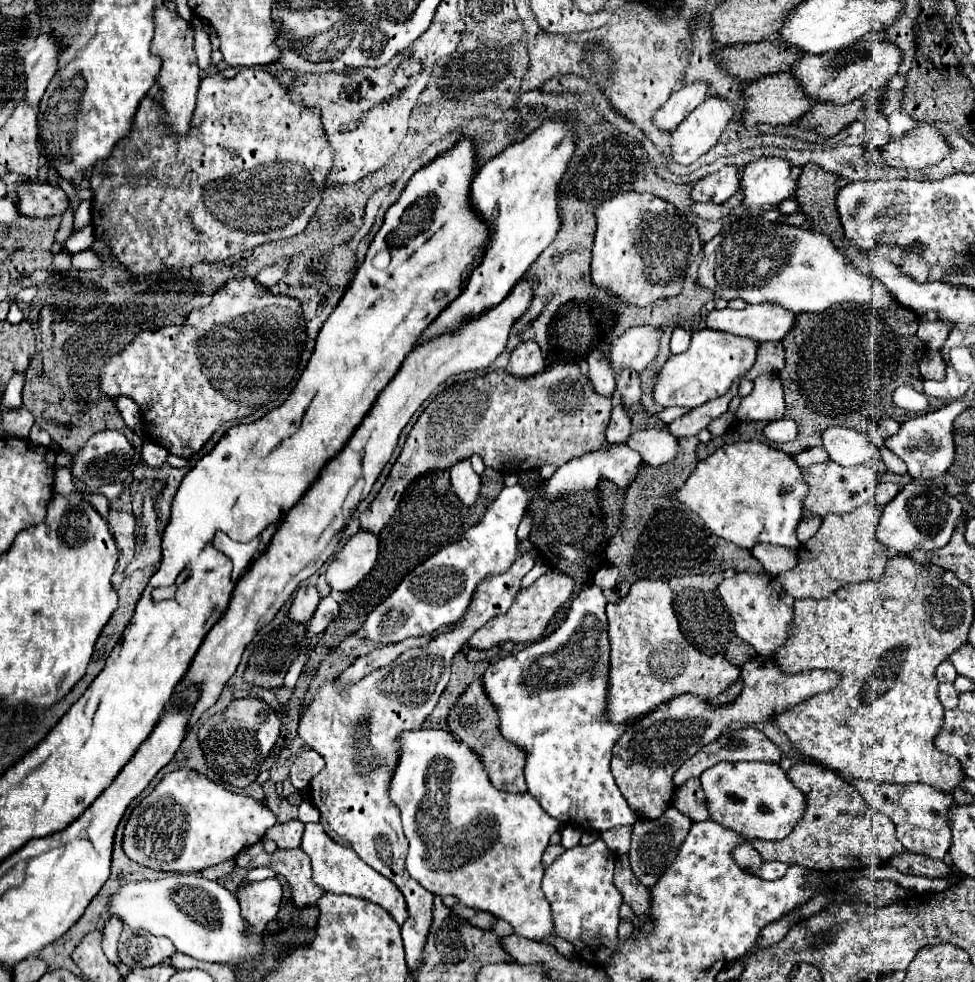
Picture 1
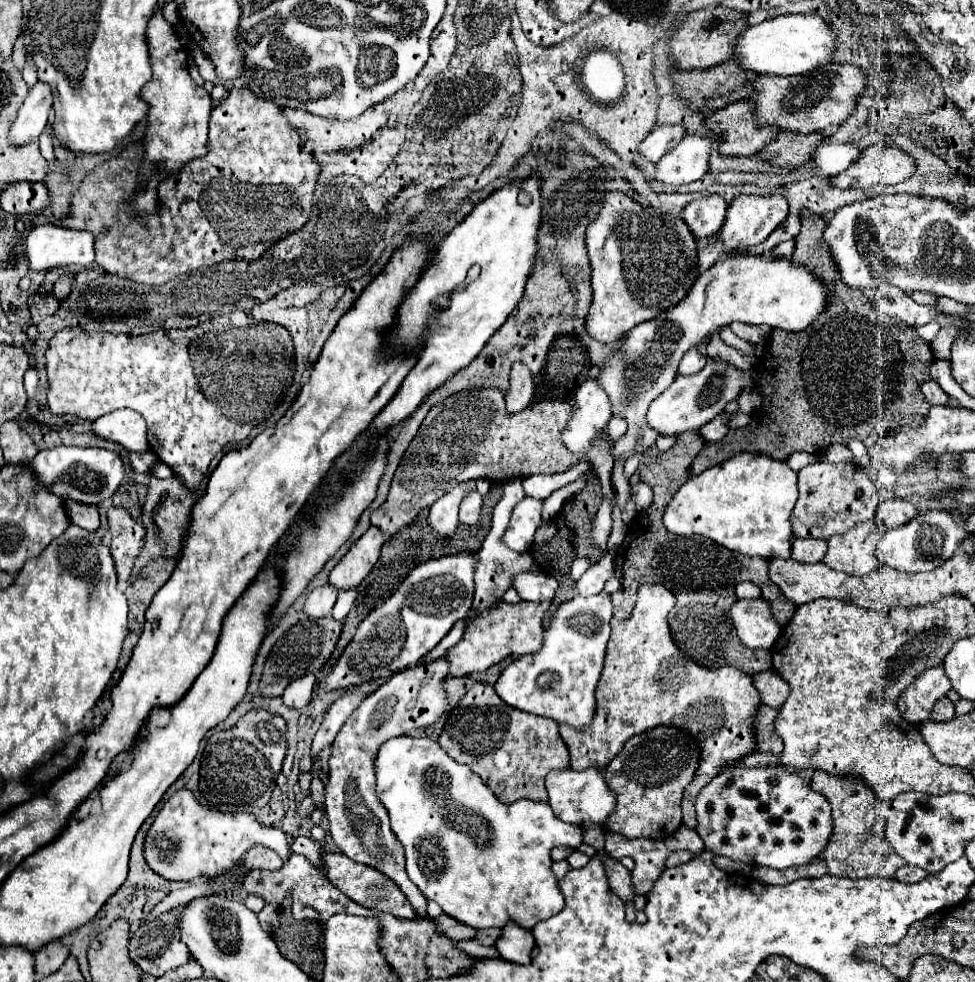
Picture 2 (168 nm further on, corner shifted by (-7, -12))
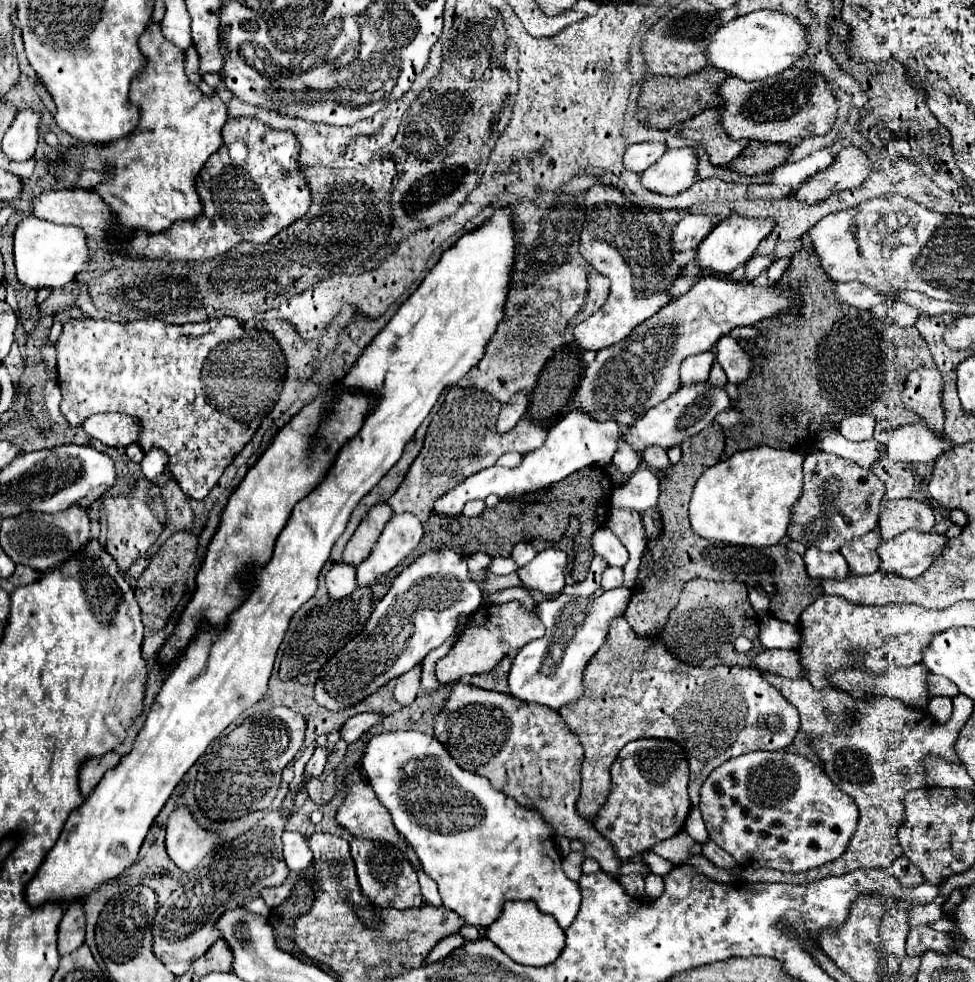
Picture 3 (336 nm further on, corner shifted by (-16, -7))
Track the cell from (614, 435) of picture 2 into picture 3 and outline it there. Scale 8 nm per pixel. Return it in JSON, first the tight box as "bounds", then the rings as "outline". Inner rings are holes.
{"bounds":[612,439,640,477],"outline":[[[620,439],[618,443],[618,451],[612,459],[612,463],[618,467],[618,471],[622,471],[626,477],[630,477],[636,469],[638,469],[638,463],[640,463],[640,455],[638,453],[632,453],[632,445],[628,445],[626,441]]]}

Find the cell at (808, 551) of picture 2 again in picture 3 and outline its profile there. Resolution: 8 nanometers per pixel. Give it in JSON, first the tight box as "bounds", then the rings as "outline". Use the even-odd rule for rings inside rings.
{"bounds":[804,547,850,579],"outline":[[[808,547],[804,553],[804,563],[810,577],[826,577],[826,579],[844,579],[850,575],[846,559],[836,553],[824,553],[816,547]]]}

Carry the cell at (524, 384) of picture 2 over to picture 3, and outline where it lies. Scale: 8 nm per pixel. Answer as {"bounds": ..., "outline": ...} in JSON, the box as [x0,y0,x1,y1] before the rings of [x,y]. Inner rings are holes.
{"bounds":[498,393,528,433],"outline":[[[514,393],[498,415],[498,431],[502,433],[510,431],[524,417],[526,409],[528,409],[528,397],[524,393]]]}

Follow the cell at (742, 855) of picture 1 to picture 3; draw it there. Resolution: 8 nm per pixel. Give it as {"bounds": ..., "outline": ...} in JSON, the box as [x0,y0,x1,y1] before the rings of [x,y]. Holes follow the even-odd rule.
{"bounds":[650,831,696,865],"outline":[[[680,831],[680,833],[676,833],[674,837],[652,845],[650,851],[654,851],[654,853],[660,855],[660,857],[664,857],[664,859],[670,861],[672,865],[680,865],[680,863],[686,863],[686,861],[692,857],[692,847],[694,847],[694,845],[696,845],[694,839],[682,835],[682,831]]]}

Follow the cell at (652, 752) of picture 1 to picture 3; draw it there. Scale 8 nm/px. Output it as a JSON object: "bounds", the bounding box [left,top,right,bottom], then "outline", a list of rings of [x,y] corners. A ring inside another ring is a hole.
{"bounds":[594,739,692,859],"outline":[[[668,739],[630,741],[618,753],[618,759],[610,767],[610,773],[612,773],[610,797],[600,809],[594,825],[596,825],[596,831],[614,845],[614,851],[620,859],[630,859],[636,853],[648,851],[652,845],[666,841],[684,829],[684,821],[692,807],[688,797],[690,769],[688,769],[688,757],[684,753],[684,747],[678,741],[668,741]]]}

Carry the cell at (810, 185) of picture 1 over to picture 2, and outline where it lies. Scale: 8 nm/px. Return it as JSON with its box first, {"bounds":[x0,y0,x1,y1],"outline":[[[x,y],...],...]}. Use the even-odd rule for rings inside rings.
{"bounds":[691,214,933,474],"outline":[[[803,214],[801,232],[795,238],[793,262],[807,266],[829,290],[829,302],[815,322],[803,332],[771,330],[763,354],[755,362],[757,382],[755,390],[761,394],[763,404],[751,414],[751,420],[743,428],[729,430],[721,442],[705,444],[693,462],[691,472],[701,474],[711,464],[725,462],[739,452],[759,452],[779,460],[789,458],[793,452],[819,454],[831,444],[845,444],[849,438],[863,440],[869,434],[883,434],[899,426],[917,426],[927,416],[929,406],[919,398],[919,382],[929,380],[929,366],[933,364],[933,352],[929,342],[913,334],[913,330],[899,330],[899,320],[879,316],[861,290],[851,290],[839,278],[827,246],[823,246],[821,234],[825,230],[825,218],[811,218]]]}

